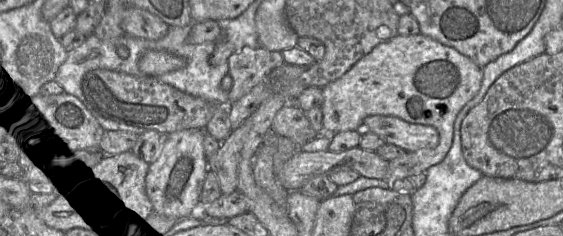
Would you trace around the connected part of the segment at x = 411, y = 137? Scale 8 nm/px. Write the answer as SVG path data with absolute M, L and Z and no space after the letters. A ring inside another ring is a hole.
M373 115L367 117L357 130L360 135L365 132L377 134L385 144L392 144L407 153L423 149L434 149L439 144L439 134L432 126L407 123L399 118Z

